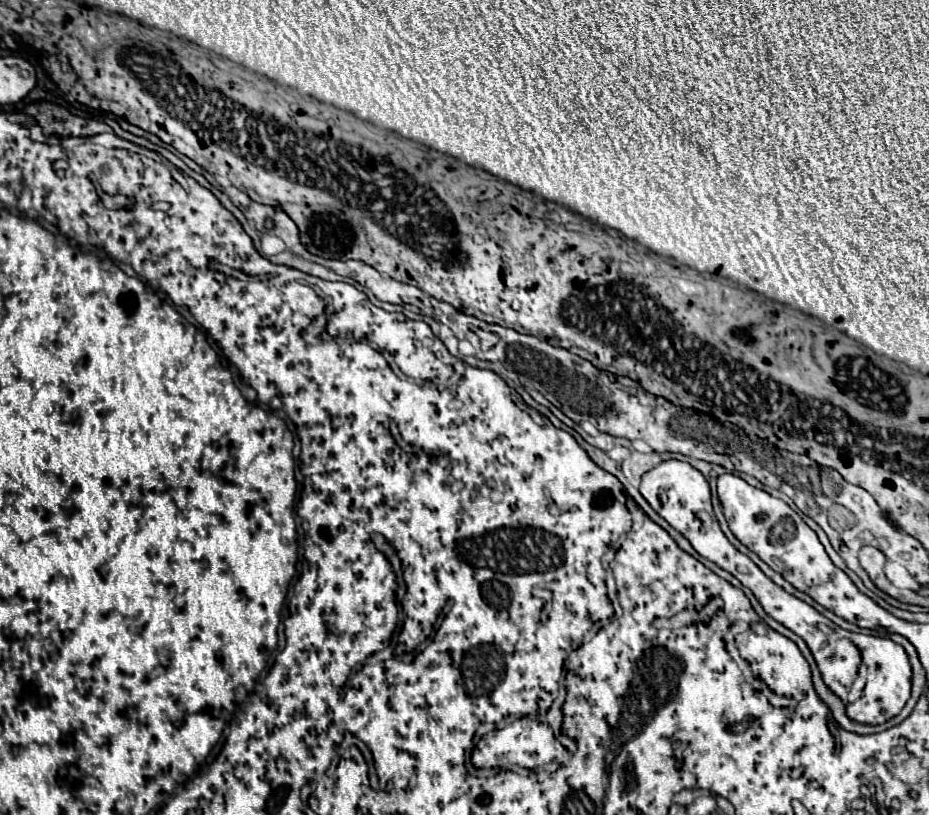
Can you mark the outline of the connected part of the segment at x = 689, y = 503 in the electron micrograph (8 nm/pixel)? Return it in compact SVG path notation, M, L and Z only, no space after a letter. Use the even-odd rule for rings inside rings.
M681 460L661 462L657 468L643 474L639 492L661 518L665 518L679 534L683 534L691 542L691 546L703 558L707 558L707 560L715 562L719 568L731 572L745 588L749 588L755 594L755 598L759 600L763 610L773 620L777 620L779 624L783 624L785 628L789 628L791 632L795 632L797 636L801 636L807 642L807 646L817 662L817 668L823 676L825 686L835 696L841 698L841 702L847 708L847 716L853 722L883 724L903 710L905 702L911 696L911 664L909 664L905 650L889 638L865 636L865 634L855 634L855 632L843 630L837 624L833 624L831 620L827 620L825 616L821 616L815 608L811 608L803 600L787 594L781 586L773 584L757 568L757 564L751 562L745 554L741 554L737 548L733 548L733 544L721 532L719 522L711 508L709 484L699 470L695 470L693 466L689 466L687 462L681 462ZM861 664L867 666L867 684L863 688L861 698L851 704L851 702L847 702L847 692L849 692L853 680L857 678Z

